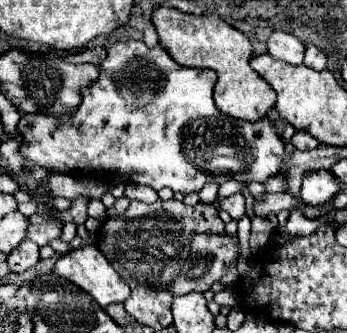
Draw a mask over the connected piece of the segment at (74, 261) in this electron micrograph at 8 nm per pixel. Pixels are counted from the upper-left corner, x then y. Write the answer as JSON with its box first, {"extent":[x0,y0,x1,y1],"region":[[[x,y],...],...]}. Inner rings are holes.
{"extent":[53,246,129,308],"region":[[[83,246],[59,256],[53,272],[87,290],[103,308],[113,302],[123,302],[129,296],[129,286],[111,268],[107,258],[103,258],[97,246]]]}

